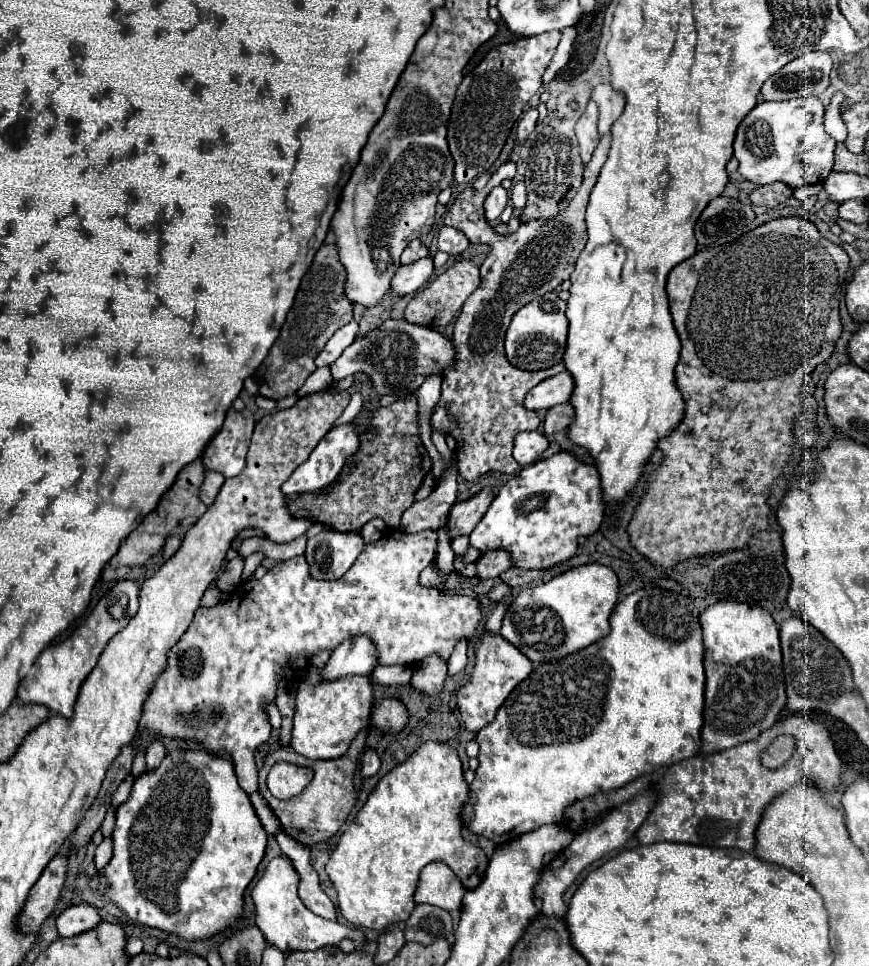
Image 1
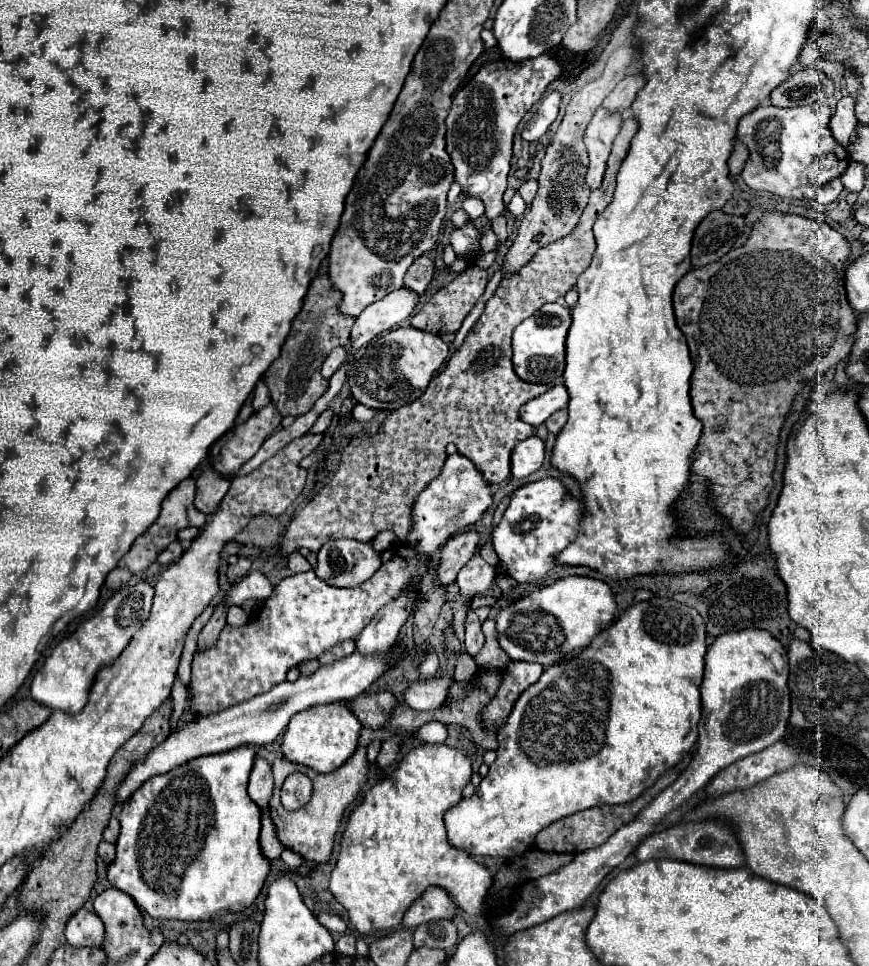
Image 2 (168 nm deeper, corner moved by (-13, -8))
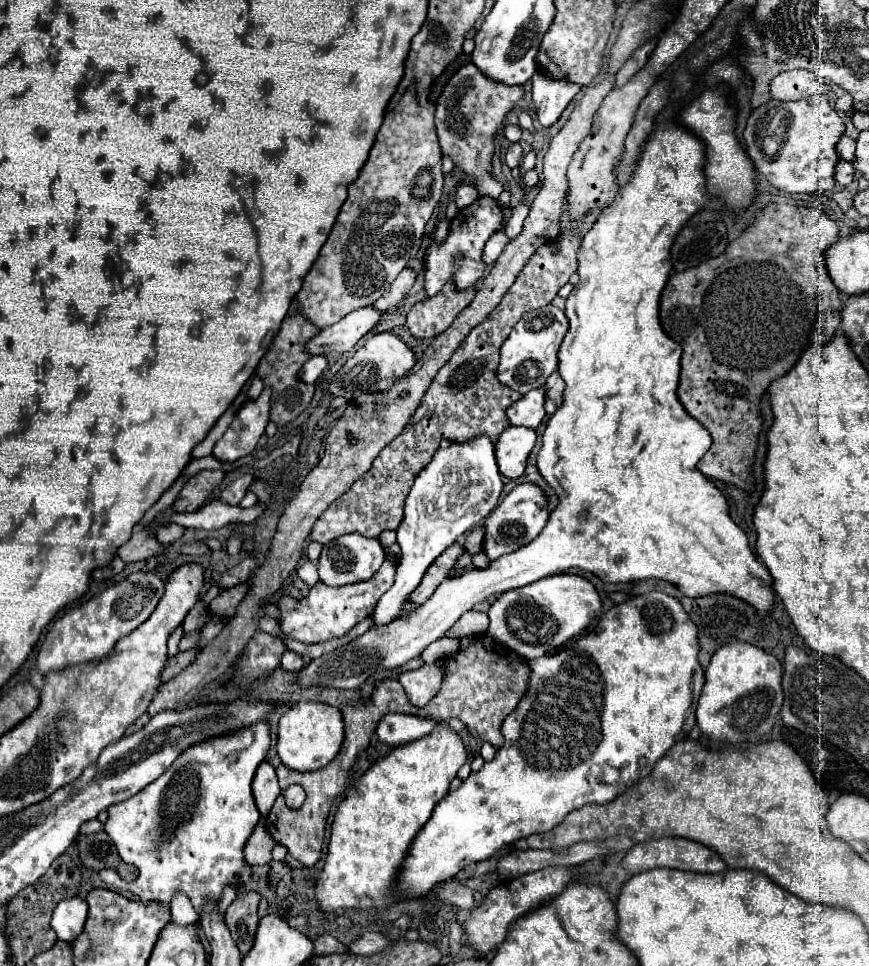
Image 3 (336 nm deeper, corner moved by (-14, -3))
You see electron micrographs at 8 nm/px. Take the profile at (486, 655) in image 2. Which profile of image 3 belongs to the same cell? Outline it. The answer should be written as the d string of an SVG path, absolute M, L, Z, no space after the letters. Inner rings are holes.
M469 610L465 612L447 632L447 638L455 638L461 640L465 636L475 636L475 634L485 634L489 626L489 618L485 612L477 612L477 610Z

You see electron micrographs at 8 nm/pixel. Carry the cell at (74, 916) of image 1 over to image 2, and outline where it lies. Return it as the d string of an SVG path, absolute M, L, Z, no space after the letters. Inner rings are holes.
M80 909L66 923L66 939L72 947L100 947L104 943L106 929L96 913Z

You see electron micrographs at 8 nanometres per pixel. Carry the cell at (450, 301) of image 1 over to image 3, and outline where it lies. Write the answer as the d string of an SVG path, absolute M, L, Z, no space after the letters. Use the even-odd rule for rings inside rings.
M449 280L437 296L419 302L407 314L407 328L415 338L427 340L445 332L455 316L473 300L475 288L457 290L455 282Z

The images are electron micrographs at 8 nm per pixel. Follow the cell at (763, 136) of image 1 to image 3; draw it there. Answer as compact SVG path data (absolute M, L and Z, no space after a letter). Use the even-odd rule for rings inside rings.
M825 94L795 102L769 100L755 108L743 130L747 154L775 188L795 194L831 190L835 186L835 164L839 162L835 144L845 132L845 118L831 108Z

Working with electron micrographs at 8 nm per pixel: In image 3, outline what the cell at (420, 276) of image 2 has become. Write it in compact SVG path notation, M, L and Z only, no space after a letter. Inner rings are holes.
M405 268L397 278L395 278L395 282L383 292L383 296L379 298L379 300L375 300L375 308L379 308L379 310L389 310L389 308L395 308L405 296L407 296L407 292L409 292L409 288L413 286L413 282L415 282L415 272L413 270L409 270L409 268Z

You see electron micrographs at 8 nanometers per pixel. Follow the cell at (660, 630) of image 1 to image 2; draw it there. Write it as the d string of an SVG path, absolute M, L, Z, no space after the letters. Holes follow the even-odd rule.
M652 597L650 601L636 603L628 607L616 623L612 623L606 631L602 631L588 649L584 649L580 655L576 655L570 661L554 663L544 669L542 677L538 683L530 685L514 703L512 713L506 719L506 725L502 731L498 731L498 749L496 749L496 761L490 765L488 775L482 779L478 785L476 793L472 797L464 797L462 803L454 805L446 813L446 831L448 839L454 847L462 847L470 855L482 855L482 857L502 857L502 859L512 859L516 855L526 853L530 847L534 847L536 835L552 825L554 821L572 815L576 811L584 811L596 805L620 805L636 799L644 789L652 787L654 781L666 773L666 769L678 765L688 753L694 751L698 743L698 723L700 723L700 713L702 713L702 699L700 699L700 683L702 683L702 673L704 673L704 655L706 655L706 625L702 615L694 611L692 607L686 607L674 599L664 599L664 597Z

